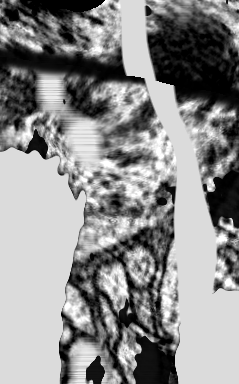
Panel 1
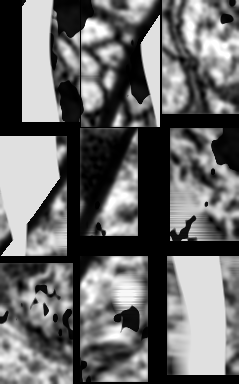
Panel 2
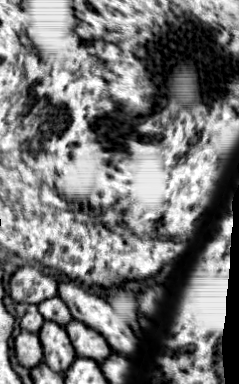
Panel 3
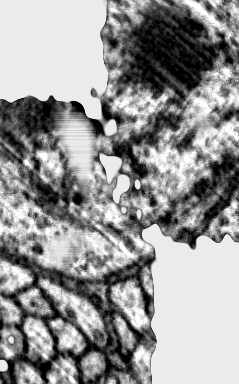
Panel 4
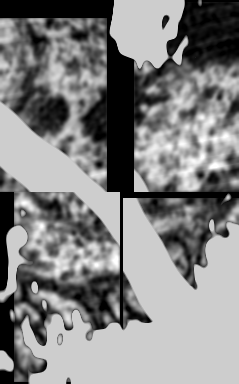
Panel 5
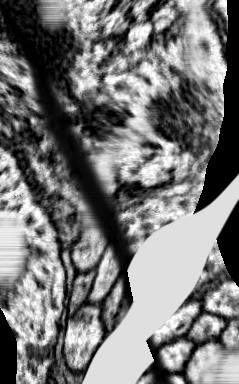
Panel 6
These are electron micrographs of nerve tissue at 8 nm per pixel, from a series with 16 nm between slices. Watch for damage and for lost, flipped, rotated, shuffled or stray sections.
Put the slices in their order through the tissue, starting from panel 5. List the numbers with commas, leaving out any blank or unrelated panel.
5, 3, 6, 1, 2, 4

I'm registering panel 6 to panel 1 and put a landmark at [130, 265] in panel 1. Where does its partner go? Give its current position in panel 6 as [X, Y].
[98, 250]

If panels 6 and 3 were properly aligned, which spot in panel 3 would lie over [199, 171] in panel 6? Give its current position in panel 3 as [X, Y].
[32, 174]

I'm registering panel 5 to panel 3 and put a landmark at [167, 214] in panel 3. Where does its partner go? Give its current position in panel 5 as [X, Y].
[177, 180]

